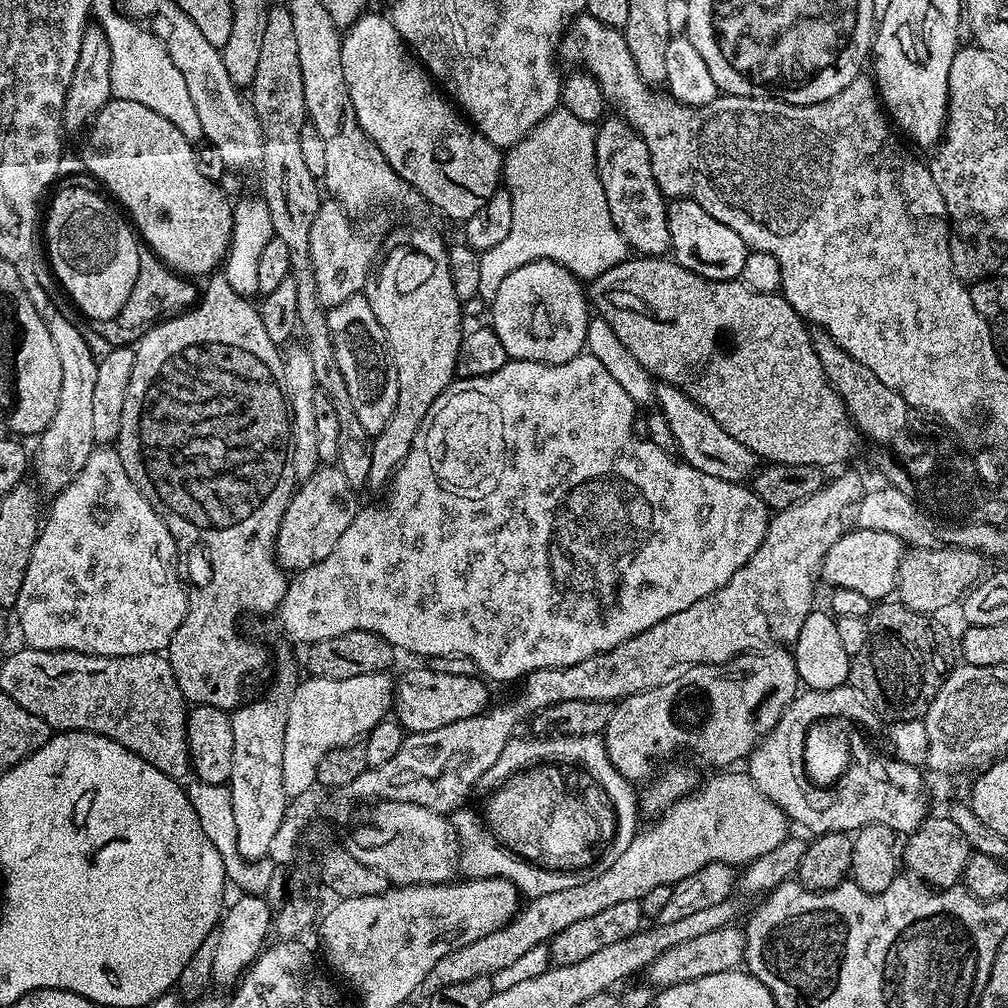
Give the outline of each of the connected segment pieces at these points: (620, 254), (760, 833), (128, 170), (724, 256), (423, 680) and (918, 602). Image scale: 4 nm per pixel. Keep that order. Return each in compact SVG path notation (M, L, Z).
M563 110L552 112L525 140L507 149L502 160L502 180L512 195L514 222L510 224L510 234L506 234L498 246L480 253L480 265L485 274L513 272L518 266L535 260L552 260L581 281L591 282L629 259L628 243L610 218L610 206L596 169L596 128L593 125Z
M740 770L721 771L713 775L716 777L704 789L701 787L695 794L677 800L663 816L649 823L652 824L649 828L641 827L630 846L623 850L622 854L618 854L614 862L606 864L601 872L584 878L580 884L569 889L529 899L512 921L503 928L486 934L486 938L478 938L478 942L470 942L465 948L453 948L450 954L438 958L430 974L426 974L422 985L423 991L431 994L446 986L454 986L454 982L468 982L475 976L492 976L493 973L505 970L506 966L518 962L527 951L539 949L545 942L551 941L553 936L566 930L566 926L574 926L574 922L582 922L582 918L590 918L593 914L602 914L602 910L607 910L609 906L618 906L618 902L641 900L646 894L650 894L650 890L654 890L654 886L677 884L682 882L682 878L690 878L690 874L702 870L704 866L719 863L747 866L760 855L770 853L770 850L790 836L790 821L781 808L774 806L774 802L770 802L770 798L766 798L762 790L754 786L748 775L743 771L736 771Z
M115 98L110 99L93 117L86 134L88 137L84 140L84 149L80 152L84 159L83 167L120 199L119 207L134 221L135 231L142 237L143 243L169 268L185 277L204 278L215 273L223 265L232 242L233 201L228 200L217 181L205 178L198 171L193 141L187 140L182 130L174 126L174 122L166 122L162 114L157 114L139 102Z
M673 199L668 204L668 229L672 239L671 255L686 270L707 280L735 280L742 274L750 251L748 245L730 230L730 226L722 226L718 218L710 218L698 202Z
M427 666L412 668L401 680L395 681L395 719L404 727L405 733L411 734L439 730L442 726L450 726L450 722L458 722L462 718L474 718L489 707L487 686L489 687L477 675L459 677L453 674L435 673Z
M924 546L915 547L907 551L900 562L900 602L916 613L936 616L952 604L957 605L968 594L983 575L982 563L983 556L974 551L946 546L936 550L928 550Z

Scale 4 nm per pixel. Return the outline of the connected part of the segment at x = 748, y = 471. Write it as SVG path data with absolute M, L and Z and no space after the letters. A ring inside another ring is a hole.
M660 384L656 388L656 404L666 422L670 422L670 431L674 434L683 463L694 470L702 470L702 474L722 478L731 484L747 481L757 471L758 457L742 446L738 438L730 438L730 434L726 434L726 430L722 430L722 426L718 426L718 422L714 422L714 418L710 418L710 414L706 414L706 410L702 410L702 406L698 406L681 388Z

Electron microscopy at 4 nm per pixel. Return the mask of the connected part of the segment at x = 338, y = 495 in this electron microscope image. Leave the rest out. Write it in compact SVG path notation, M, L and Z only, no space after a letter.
M321 466L314 474L310 474L310 478L299 481L286 506L286 514L282 514L282 522L278 526L274 555L279 567L284 570L287 568L303 570L322 562L322 558L326 558L326 554L330 554L330 550L338 546L338 538L346 534L346 526L354 522L358 511L356 496L358 496L357 489L352 488L350 482L346 482L346 474L342 474L342 470L335 466Z

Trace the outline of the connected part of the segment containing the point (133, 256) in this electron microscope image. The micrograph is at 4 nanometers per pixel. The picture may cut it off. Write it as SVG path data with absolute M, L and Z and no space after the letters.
M61 187L59 191L56 197L51 197L52 205L51 200L47 205L48 216L46 208L46 223L42 228L50 272L60 279L61 286L89 316L85 316L89 321L113 320L119 317L134 290L141 241L133 225L115 207L112 209L100 197L99 191L66 187Z

